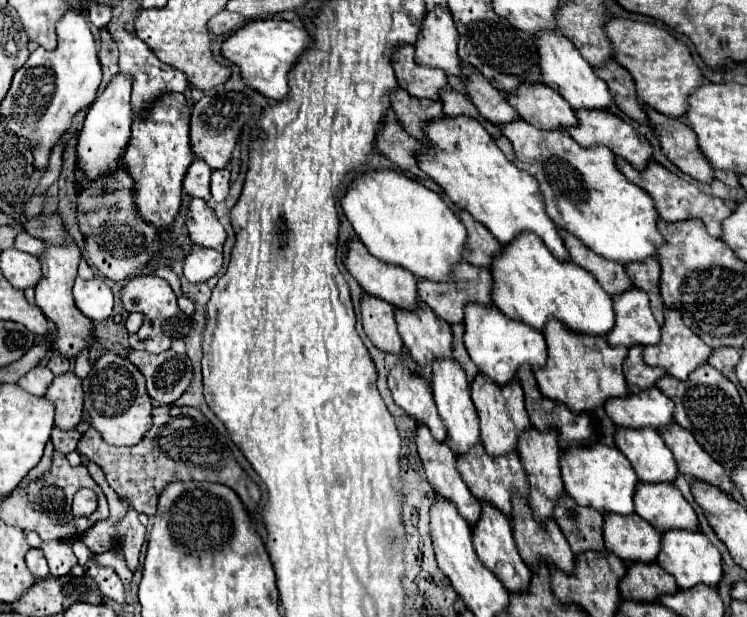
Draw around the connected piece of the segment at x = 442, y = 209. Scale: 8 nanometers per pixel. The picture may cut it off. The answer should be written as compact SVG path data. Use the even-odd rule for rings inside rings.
M375 169L375 171L359 175L341 197L341 207L345 217L353 225L357 237L375 257L411 271L417 279L445 281L447 277L451 277L453 265L461 261L461 253L467 241L467 229L437 193L429 191L427 187L409 179L403 173L397 173L391 169Z

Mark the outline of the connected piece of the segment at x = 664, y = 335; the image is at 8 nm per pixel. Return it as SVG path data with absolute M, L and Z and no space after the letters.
M665 309L665 323L661 327L661 341L657 345L645 345L643 347L643 359L647 365L653 367L663 367L669 375L673 375L675 379L683 381L687 379L687 375L691 371L695 371L695 367L705 365L707 357L711 355L711 347L703 343L701 337L697 337L681 319L679 313L675 313L675 309Z

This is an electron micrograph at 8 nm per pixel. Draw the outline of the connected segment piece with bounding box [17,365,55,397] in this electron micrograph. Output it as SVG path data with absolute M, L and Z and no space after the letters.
M37 365L37 367L31 369L27 375L23 375L23 377L17 381L17 385L19 385L21 389L25 389L27 393L41 397L41 395L45 395L47 387L51 385L53 377L55 377L55 375L53 375L47 367Z

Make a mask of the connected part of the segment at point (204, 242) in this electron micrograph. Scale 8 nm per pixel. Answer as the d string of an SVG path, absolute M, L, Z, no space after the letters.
M191 199L187 219L185 219L189 237L199 247L221 249L225 241L225 229L219 225L215 213L207 207L203 199Z

